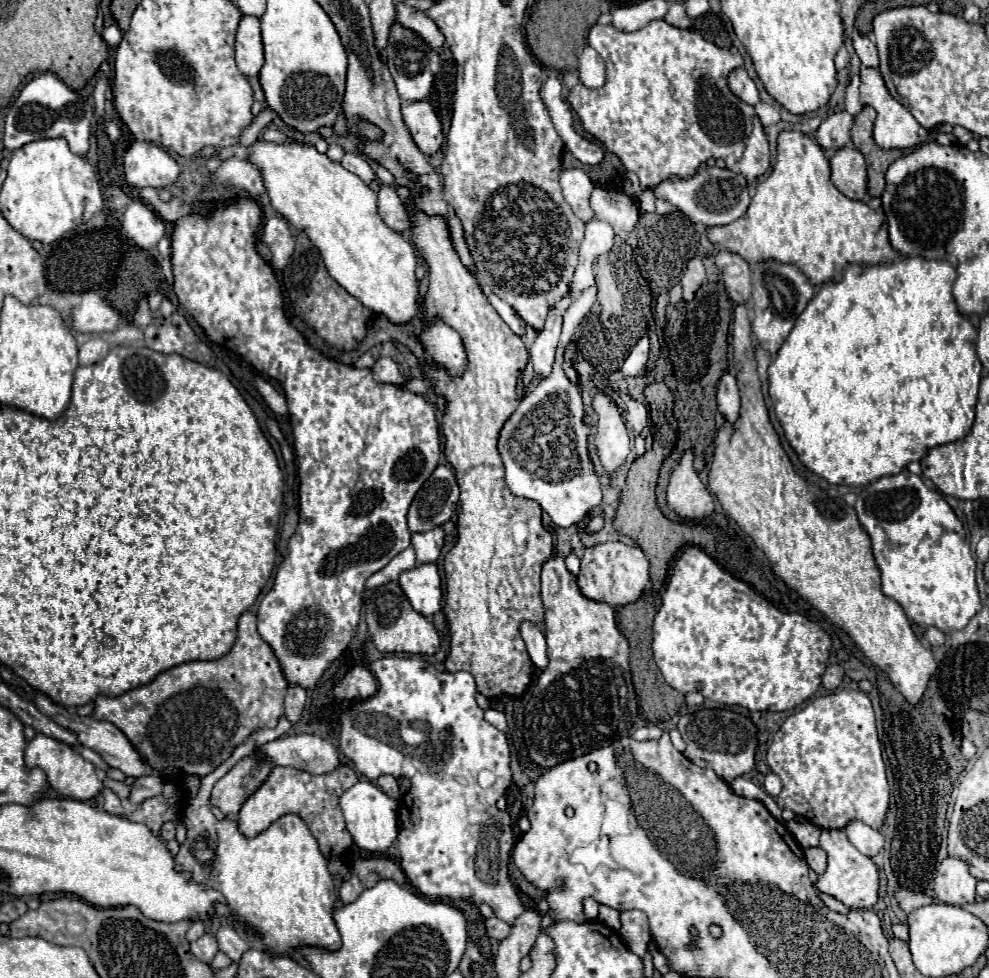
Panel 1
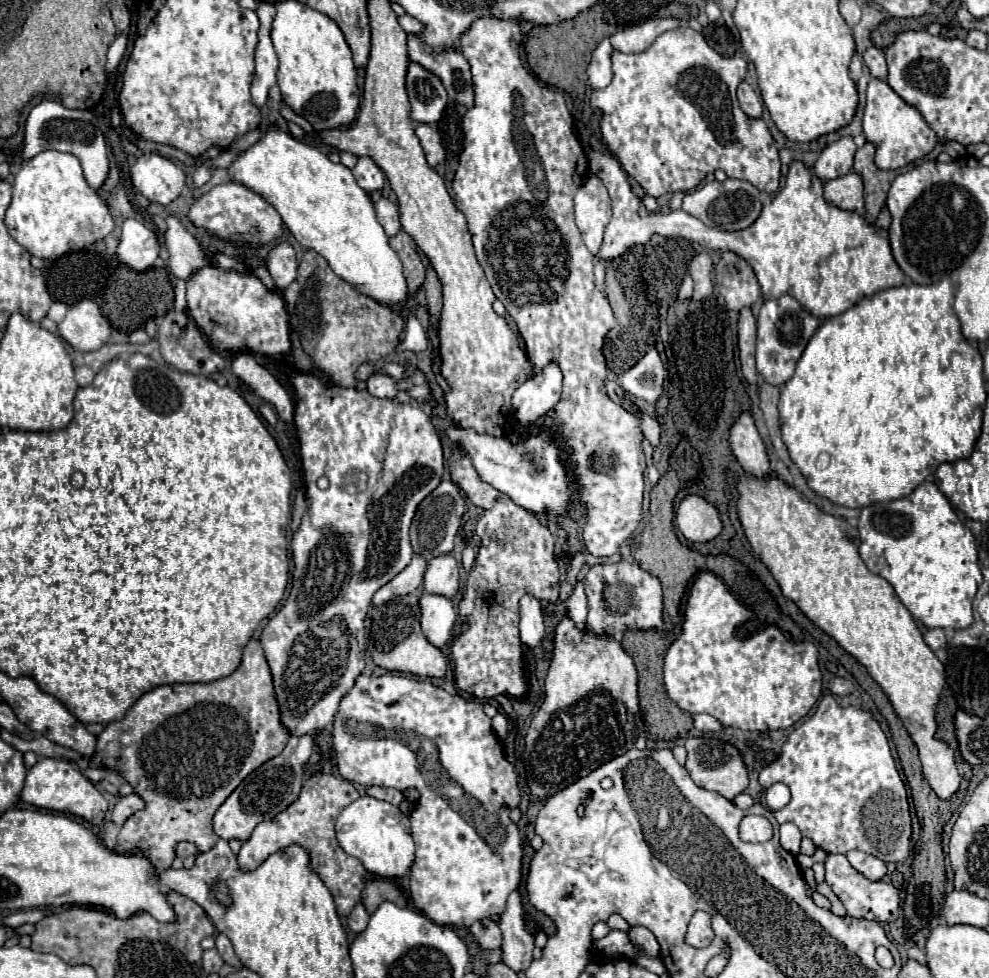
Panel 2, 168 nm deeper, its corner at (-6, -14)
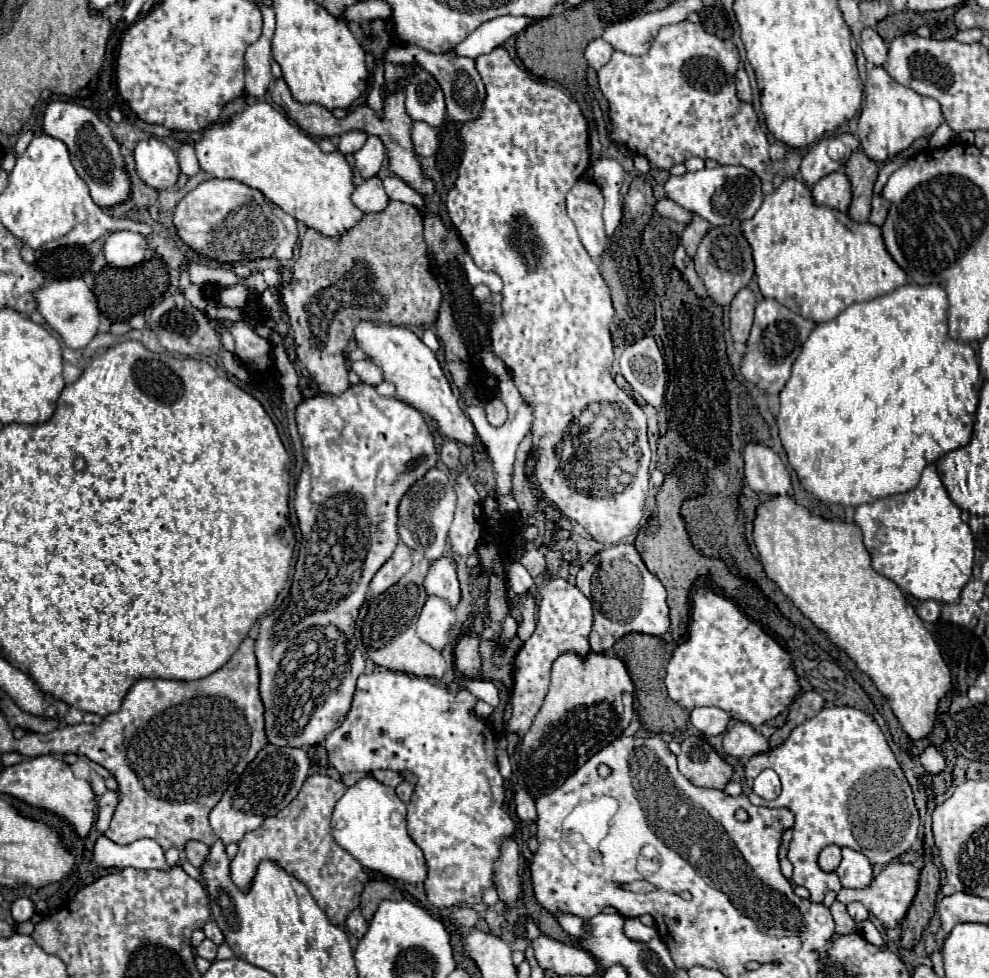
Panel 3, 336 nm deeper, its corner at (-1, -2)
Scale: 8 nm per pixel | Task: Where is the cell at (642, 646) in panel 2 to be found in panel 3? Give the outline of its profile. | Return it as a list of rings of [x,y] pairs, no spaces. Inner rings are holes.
[[[629,633],[625,635],[623,639],[619,639],[613,647],[613,655],[619,657],[627,671],[629,671],[629,677],[633,679],[633,685],[635,685],[635,713],[641,721],[641,725],[647,729],[647,731],[653,731],[653,733],[671,733],[671,735],[681,735],[687,731],[687,725],[689,725],[689,711],[685,711],[683,707],[675,705],[667,691],[665,691],[665,667],[673,655],[673,647],[667,645],[667,641],[659,639],[659,637],[651,637],[651,635],[641,635],[641,633]]]

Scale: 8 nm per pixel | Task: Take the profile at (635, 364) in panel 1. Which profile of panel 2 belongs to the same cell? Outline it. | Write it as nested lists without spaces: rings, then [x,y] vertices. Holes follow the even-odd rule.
[[[650,349],[632,369],[624,373],[622,389],[648,403],[656,403],[656,399],[662,395],[664,379],[666,371],[660,355],[656,349]]]

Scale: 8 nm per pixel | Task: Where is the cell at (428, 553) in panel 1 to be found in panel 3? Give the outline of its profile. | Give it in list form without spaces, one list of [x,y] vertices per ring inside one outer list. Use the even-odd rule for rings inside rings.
[[[441,557],[429,567],[429,573],[425,577],[425,591],[427,595],[441,597],[451,607],[457,607],[457,603],[461,601],[461,591],[459,591],[455,565],[449,557]]]

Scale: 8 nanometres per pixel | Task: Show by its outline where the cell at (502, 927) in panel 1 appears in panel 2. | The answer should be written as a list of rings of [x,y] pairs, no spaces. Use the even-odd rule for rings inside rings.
[[[480,919],[480,921],[472,923],[470,931],[482,949],[500,949],[502,947],[502,931],[496,921]]]

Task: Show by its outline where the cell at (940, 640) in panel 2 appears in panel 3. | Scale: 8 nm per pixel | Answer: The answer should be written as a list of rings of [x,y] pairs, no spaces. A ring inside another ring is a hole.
[[[933,599],[921,601],[921,603],[917,605],[917,615],[919,615],[923,621],[927,621],[927,623],[935,623],[935,621],[939,619],[939,613],[941,613],[941,607],[939,607],[939,603],[933,601]]]

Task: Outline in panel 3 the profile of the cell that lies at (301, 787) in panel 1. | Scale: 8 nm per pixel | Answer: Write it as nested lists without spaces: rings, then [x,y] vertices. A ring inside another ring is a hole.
[[[313,775],[307,777],[299,795],[283,809],[279,811],[275,817],[267,817],[263,821],[263,825],[251,833],[247,833],[243,837],[243,841],[239,843],[239,853],[235,855],[235,859],[231,861],[231,879],[233,883],[241,889],[241,891],[249,891],[249,887],[253,885],[253,877],[257,873],[257,867],[263,859],[277,863],[283,871],[287,871],[289,875],[293,875],[295,879],[299,879],[301,883],[307,885],[307,889],[311,891],[313,899],[317,901],[317,905],[325,911],[325,915],[329,917],[329,921],[333,925],[343,925],[345,919],[349,917],[349,913],[353,909],[359,907],[359,897],[363,891],[363,883],[369,881],[369,875],[363,871],[363,865],[353,859],[345,849],[341,849],[333,835],[331,835],[331,813],[335,803],[341,799],[341,795],[345,793],[345,785],[341,781],[335,781],[327,775]]]

